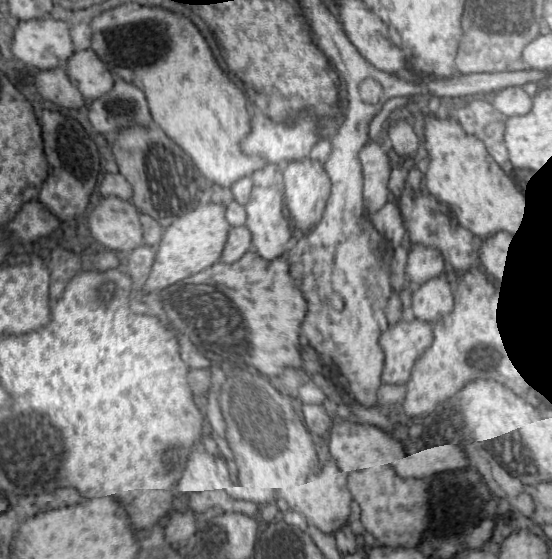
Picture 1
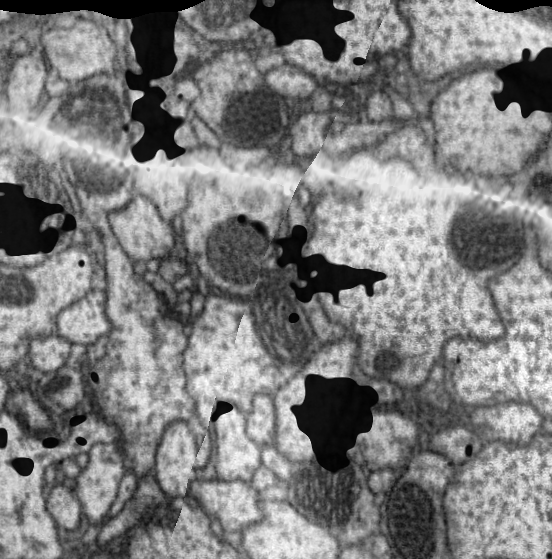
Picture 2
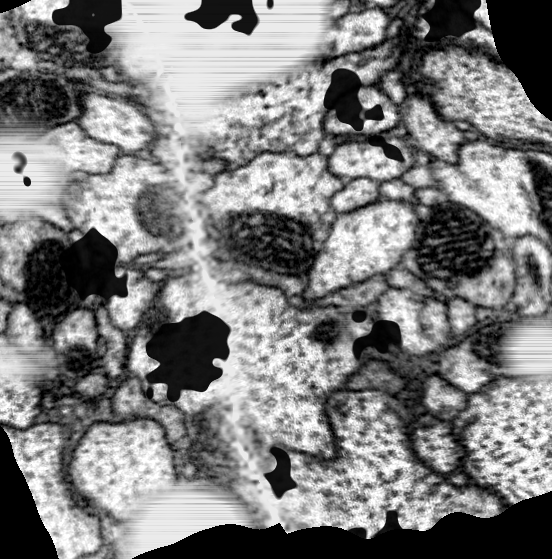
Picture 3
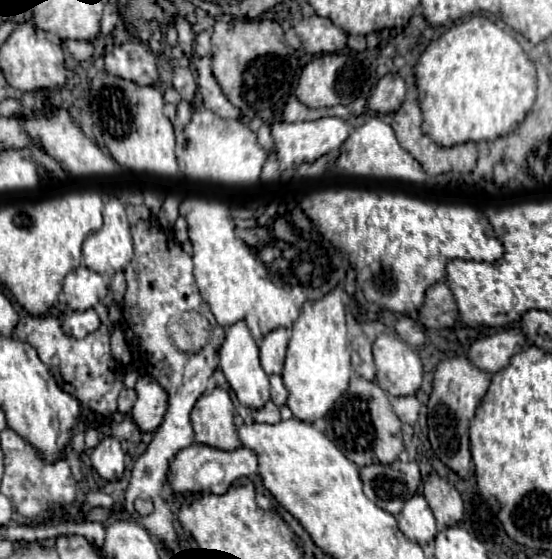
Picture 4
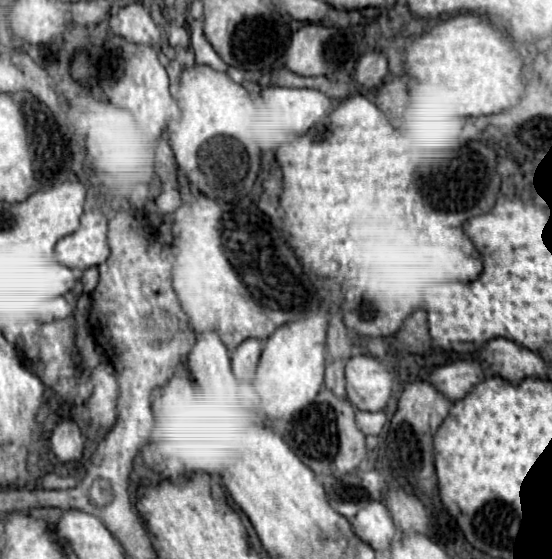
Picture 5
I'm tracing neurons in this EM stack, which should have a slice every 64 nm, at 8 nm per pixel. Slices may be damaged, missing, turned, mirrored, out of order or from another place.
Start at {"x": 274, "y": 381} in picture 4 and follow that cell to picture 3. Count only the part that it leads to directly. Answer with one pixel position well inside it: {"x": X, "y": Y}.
{"x": 395, "y": 189}

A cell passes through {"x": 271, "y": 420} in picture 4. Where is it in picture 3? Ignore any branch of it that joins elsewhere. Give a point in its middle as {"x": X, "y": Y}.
{"x": 421, "y": 177}

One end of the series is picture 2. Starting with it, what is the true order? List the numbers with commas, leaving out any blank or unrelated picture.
2, 3, 1, 5, 4

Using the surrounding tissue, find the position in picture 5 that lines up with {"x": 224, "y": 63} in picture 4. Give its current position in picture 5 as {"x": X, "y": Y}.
{"x": 214, "y": 25}

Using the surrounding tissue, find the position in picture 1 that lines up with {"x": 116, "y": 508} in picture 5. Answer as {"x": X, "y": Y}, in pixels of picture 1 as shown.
{"x": 356, "y": 76}

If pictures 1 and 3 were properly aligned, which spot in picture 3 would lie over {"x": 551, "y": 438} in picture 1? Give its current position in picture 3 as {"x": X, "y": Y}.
{"x": 55, "y": 1}

